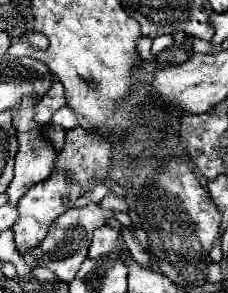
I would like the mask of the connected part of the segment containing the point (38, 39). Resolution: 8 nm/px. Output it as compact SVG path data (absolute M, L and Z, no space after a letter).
M40 32L26 33L26 35L22 35L20 39L28 41L34 50L45 50L49 45L48 38Z

